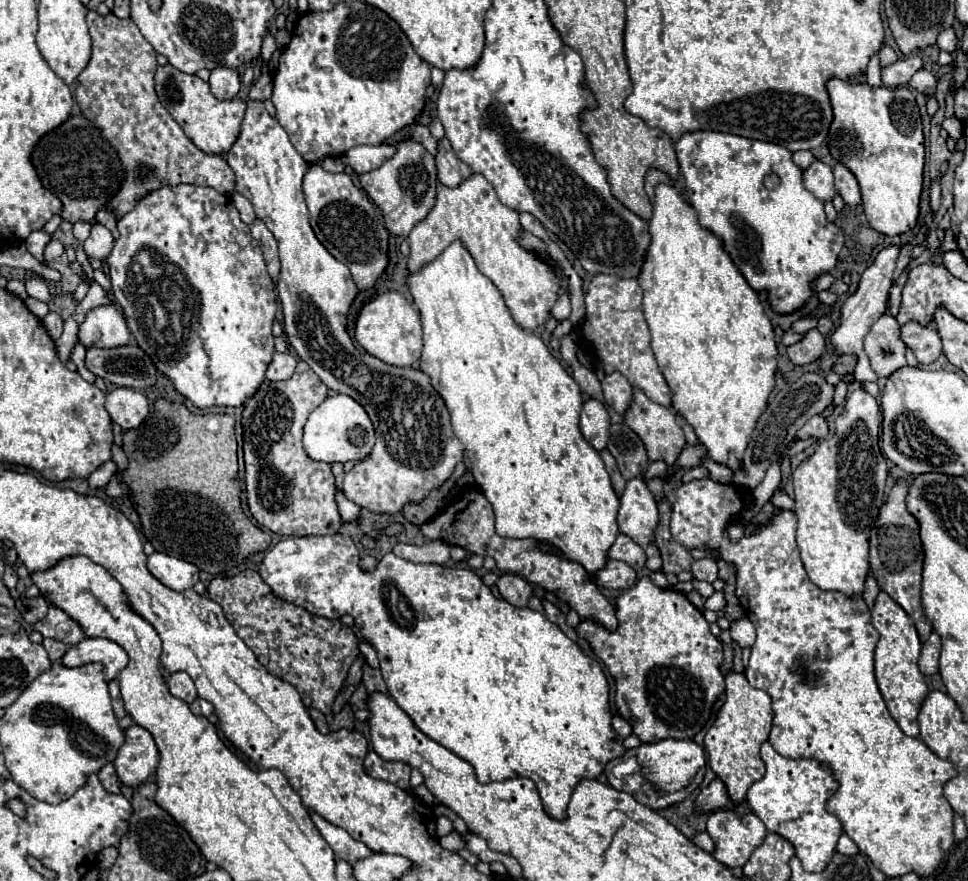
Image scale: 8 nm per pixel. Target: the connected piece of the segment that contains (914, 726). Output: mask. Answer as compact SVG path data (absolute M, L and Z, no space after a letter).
M884 591L878 593L874 607L872 607L872 625L880 633L880 641L876 645L876 681L880 687L880 693L886 701L886 707L890 715L896 719L900 729L916 737L918 735L918 711L922 701L928 695L928 687L924 683L924 675L918 669L918 657L920 657L920 639L916 633L916 627L908 613L890 599Z

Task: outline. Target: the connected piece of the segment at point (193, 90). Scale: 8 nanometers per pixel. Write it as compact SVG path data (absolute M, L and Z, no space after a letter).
M160 65L156 69L154 81L160 103L170 111L170 115L176 119L176 123L184 129L184 133L192 139L192 143L198 149L202 149L204 153L222 155L234 145L240 133L240 121L244 117L246 101L240 99L220 101L212 95L208 82L202 81L196 75L182 73L172 65Z

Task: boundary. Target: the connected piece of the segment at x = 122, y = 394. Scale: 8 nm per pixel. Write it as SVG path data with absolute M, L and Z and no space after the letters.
M116 387L106 395L106 411L122 429L134 429L150 411L148 399L128 387Z

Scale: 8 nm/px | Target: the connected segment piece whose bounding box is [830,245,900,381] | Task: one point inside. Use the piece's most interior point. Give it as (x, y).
(863, 308)

